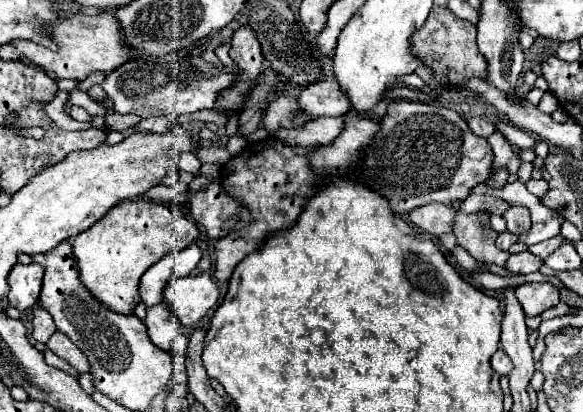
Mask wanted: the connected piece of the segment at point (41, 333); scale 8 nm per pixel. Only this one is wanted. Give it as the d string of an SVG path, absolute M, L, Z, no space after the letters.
M34 307L32 315L34 315L34 319L32 319L32 337L40 343L46 343L48 337L56 331L52 315L42 307Z

